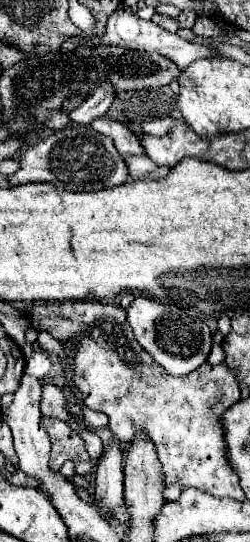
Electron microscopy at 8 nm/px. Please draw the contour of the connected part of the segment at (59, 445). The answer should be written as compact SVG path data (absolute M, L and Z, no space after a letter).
M43 417L41 425L47 429L51 439L51 457L49 457L51 471L59 471L65 461L89 461L89 453L85 451L85 445L65 421Z

